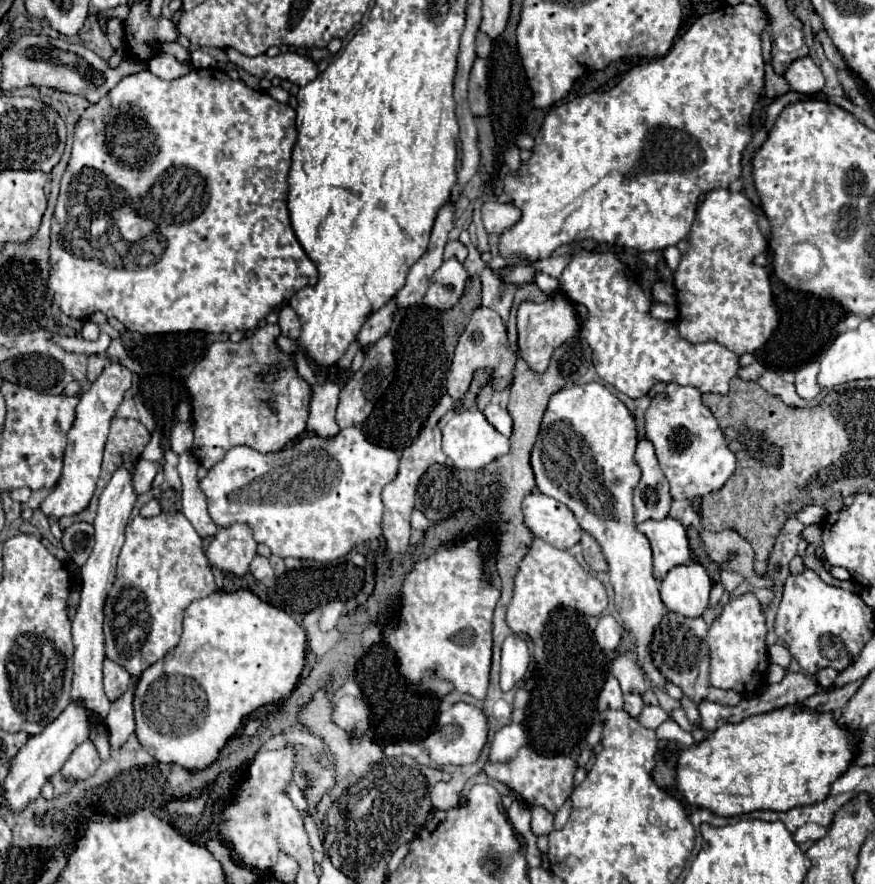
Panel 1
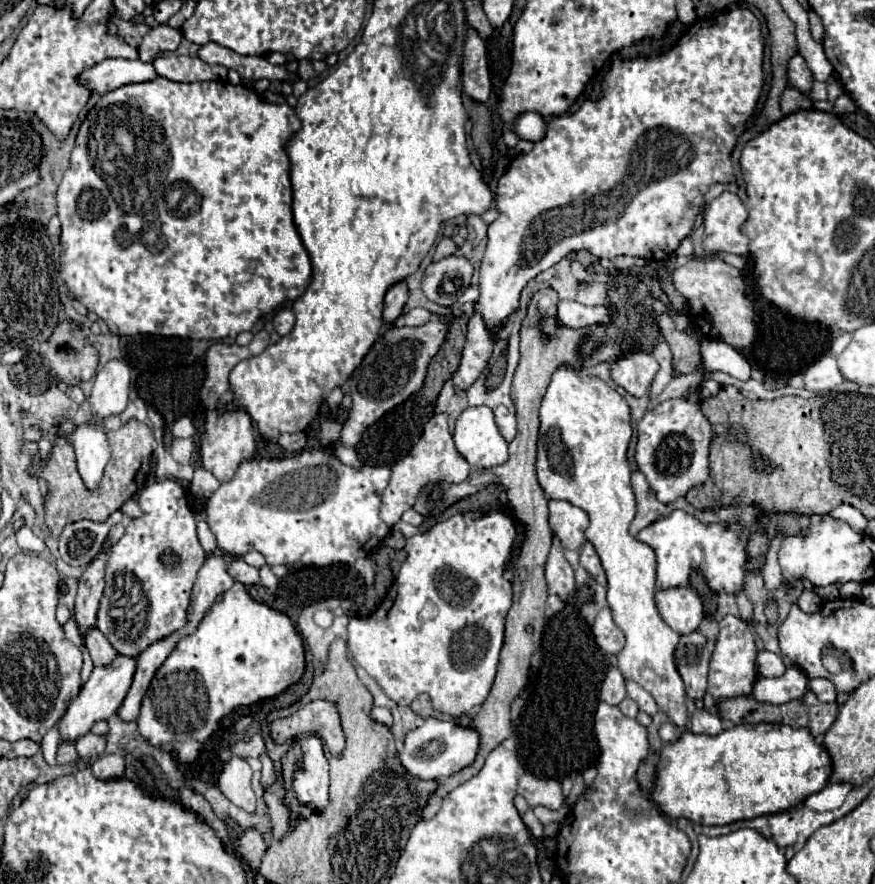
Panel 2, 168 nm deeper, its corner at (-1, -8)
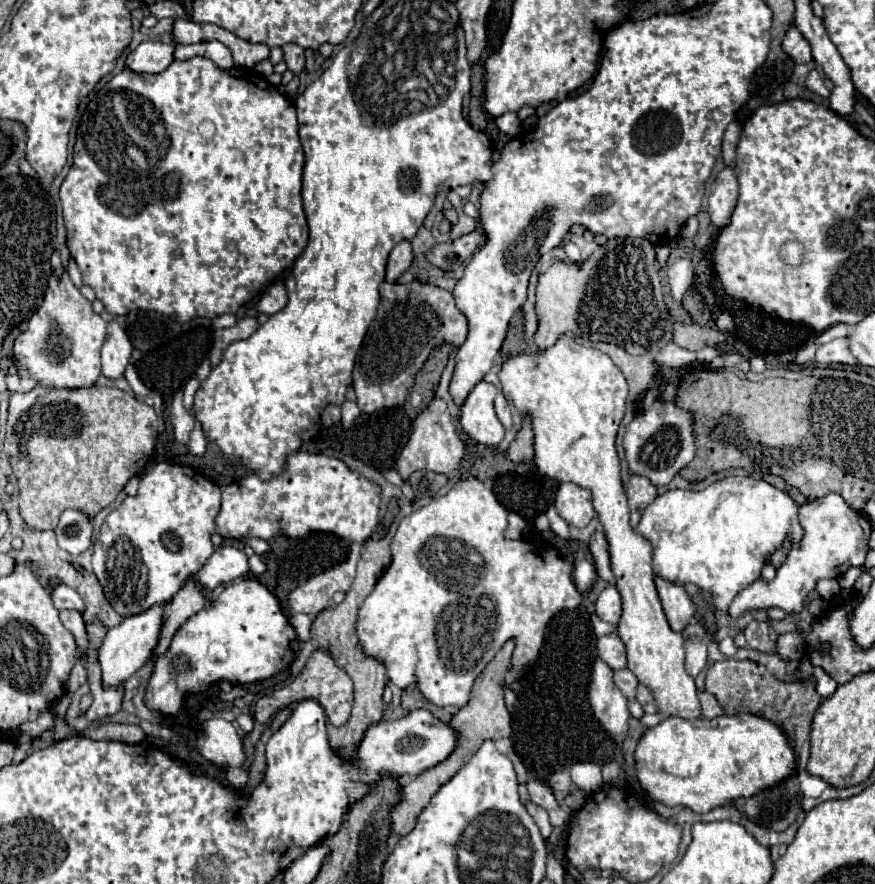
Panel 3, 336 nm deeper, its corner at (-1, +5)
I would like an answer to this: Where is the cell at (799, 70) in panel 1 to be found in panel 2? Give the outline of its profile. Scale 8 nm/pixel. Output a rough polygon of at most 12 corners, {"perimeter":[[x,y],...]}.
{"perimeter":[[801,55],[789,61],[789,85],[803,95],[813,89],[811,71]]}

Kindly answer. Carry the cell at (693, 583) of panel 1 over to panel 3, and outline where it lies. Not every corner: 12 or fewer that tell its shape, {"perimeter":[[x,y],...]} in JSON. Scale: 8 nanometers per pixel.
{"perimeter":[[655,578],[667,622],[683,632],[695,606],[683,586]]}

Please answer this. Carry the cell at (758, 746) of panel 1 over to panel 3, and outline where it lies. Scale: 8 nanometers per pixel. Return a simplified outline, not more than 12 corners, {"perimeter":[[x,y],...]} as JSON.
{"perimeter":[[753,714],[669,716],[635,748],[641,788],[709,812],[795,770]]}

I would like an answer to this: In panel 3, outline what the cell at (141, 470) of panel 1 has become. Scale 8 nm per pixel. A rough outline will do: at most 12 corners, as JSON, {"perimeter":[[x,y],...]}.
{"perimeter":[[65,510],[55,528],[59,546],[77,556],[91,546],[83,512]]}

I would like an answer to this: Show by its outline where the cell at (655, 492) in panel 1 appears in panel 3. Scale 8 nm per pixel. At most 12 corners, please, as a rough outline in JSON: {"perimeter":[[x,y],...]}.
{"perimeter":[[643,476],[627,484],[629,518],[637,526],[643,510],[657,498],[657,488]]}

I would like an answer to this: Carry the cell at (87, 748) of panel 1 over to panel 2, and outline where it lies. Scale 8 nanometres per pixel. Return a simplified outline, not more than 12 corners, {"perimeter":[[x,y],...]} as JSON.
{"perimeter":[[87,733],[77,741],[81,761],[95,761],[105,751],[105,737]]}

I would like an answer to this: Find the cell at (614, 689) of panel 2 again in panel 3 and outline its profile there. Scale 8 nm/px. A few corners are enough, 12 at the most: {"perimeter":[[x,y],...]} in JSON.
{"perimeter":[[617,632],[597,640],[599,656],[613,668],[625,668],[625,646]]}

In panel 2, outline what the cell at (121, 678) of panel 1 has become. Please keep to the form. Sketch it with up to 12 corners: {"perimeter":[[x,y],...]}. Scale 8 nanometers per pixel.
{"perimeter":[[99,629],[87,635],[95,667],[111,665],[117,651]]}

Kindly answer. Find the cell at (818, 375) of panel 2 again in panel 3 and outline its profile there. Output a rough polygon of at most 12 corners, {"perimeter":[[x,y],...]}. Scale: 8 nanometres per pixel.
{"perimeter":[[849,338],[819,346],[819,366],[857,364]]}

